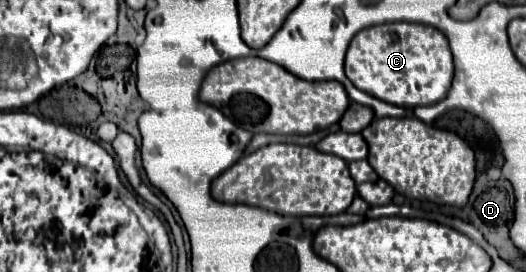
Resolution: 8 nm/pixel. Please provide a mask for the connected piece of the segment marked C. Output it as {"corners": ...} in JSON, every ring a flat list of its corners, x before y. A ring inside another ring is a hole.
{"corners":[[383,23,359,31,345,57,345,75,353,85,381,101,411,109,447,97,453,81,453,55,447,37,421,23]]}

